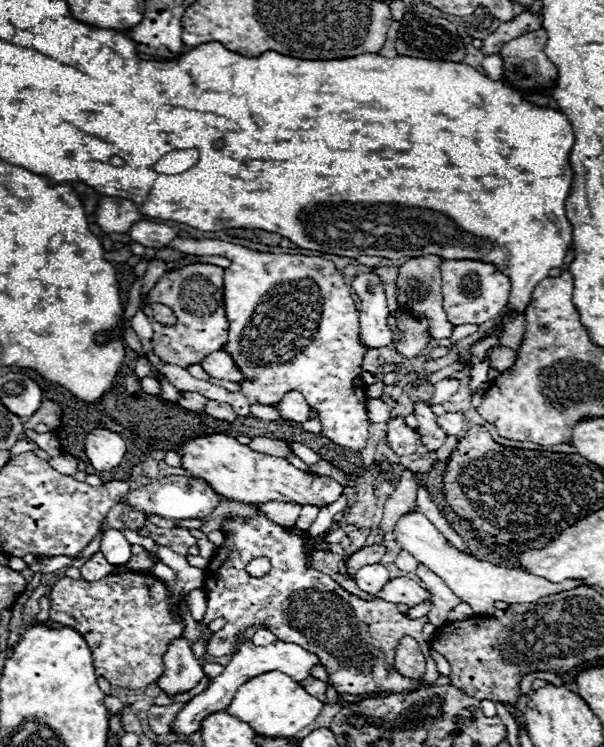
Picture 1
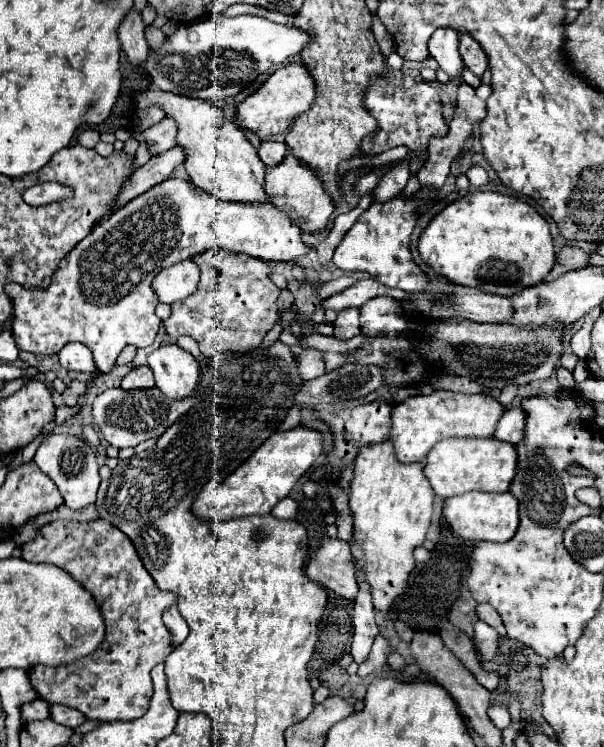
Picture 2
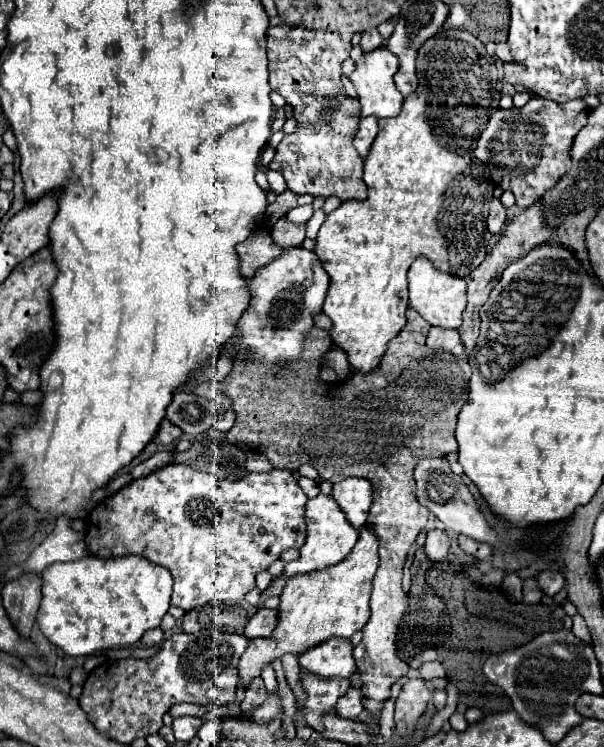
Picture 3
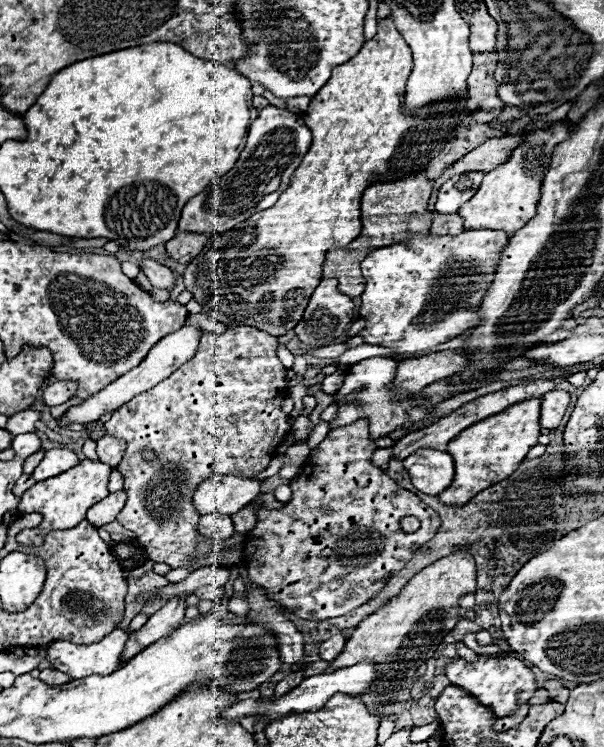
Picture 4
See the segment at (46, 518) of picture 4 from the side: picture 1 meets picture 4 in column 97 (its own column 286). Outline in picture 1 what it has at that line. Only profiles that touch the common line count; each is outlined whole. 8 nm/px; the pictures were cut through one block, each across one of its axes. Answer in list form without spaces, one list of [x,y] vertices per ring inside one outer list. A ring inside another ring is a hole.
[[[210,434],[200,436],[180,446],[182,452],[182,468],[192,476],[208,482],[216,488],[222,498],[234,500],[240,504],[266,504],[266,502],[294,502],[300,506],[318,506],[326,508],[328,504],[340,498],[340,484],[324,474],[308,474],[286,462],[278,456],[268,456],[250,450],[240,444],[236,438],[226,434]]]

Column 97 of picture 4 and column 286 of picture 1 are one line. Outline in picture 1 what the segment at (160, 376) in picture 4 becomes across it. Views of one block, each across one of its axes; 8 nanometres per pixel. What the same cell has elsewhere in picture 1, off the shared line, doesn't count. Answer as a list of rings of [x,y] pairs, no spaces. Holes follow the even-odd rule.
[[[296,390],[288,392],[282,400],[280,400],[280,406],[278,406],[278,412],[282,416],[282,420],[290,420],[290,422],[296,422],[296,424],[302,424],[306,420],[310,420],[310,406],[306,404],[304,396]]]

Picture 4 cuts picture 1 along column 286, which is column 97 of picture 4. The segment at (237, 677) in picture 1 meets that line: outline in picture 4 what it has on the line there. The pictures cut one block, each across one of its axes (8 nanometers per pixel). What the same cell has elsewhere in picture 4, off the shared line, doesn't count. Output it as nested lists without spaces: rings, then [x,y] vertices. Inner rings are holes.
[[[116,628],[108,634],[102,642],[94,644],[74,644],[68,640],[56,640],[48,646],[48,662],[64,672],[70,674],[72,680],[80,680],[92,674],[112,674],[120,668],[118,660],[124,650],[128,634]]]

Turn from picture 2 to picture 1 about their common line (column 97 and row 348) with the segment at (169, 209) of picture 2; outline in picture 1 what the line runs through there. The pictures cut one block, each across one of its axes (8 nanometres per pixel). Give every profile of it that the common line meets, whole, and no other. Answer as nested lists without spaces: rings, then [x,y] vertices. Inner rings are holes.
[[[230,242],[220,244],[220,256],[232,260],[232,264],[228,268],[224,268],[224,306],[226,306],[226,316],[228,316],[228,322],[230,322],[230,336],[228,336],[228,342],[226,342],[224,350],[234,358],[238,368],[248,378],[242,384],[242,394],[252,404],[272,404],[272,402],[280,402],[280,398],[288,390],[300,390],[304,394],[308,406],[318,412],[318,418],[322,422],[322,434],[326,438],[334,440],[340,446],[352,448],[352,450],[364,448],[368,444],[368,426],[370,426],[370,418],[368,418],[368,412],[366,412],[368,394],[366,394],[366,384],[356,384],[356,382],[362,376],[360,364],[362,364],[362,356],[366,354],[366,348],[358,342],[358,308],[356,308],[356,300],[354,300],[350,288],[344,284],[344,276],[338,272],[336,264],[332,260],[324,260],[324,258],[318,258],[318,256],[258,252],[258,250],[248,250],[248,248],[242,248],[238,244],[230,244]]]

